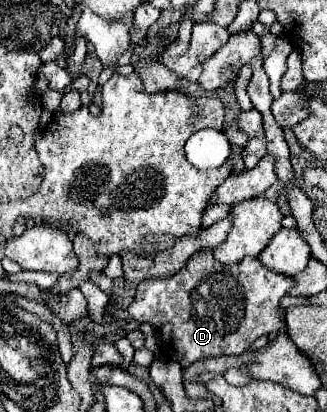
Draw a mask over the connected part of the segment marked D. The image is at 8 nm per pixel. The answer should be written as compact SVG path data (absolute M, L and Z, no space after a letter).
M205 249L197 251L179 273L171 277L141 281L137 285L137 293L128 308L128 313L137 323L151 323L153 327L157 327L163 337L161 353L164 355L165 349L168 360L177 361L183 367L187 367L195 361L209 357L241 355L255 343L257 337L283 331L283 323L277 317L277 305L279 299L295 287L293 283L293 277L267 269L259 259L245 257L241 263L225 265L213 257L211 249Z

